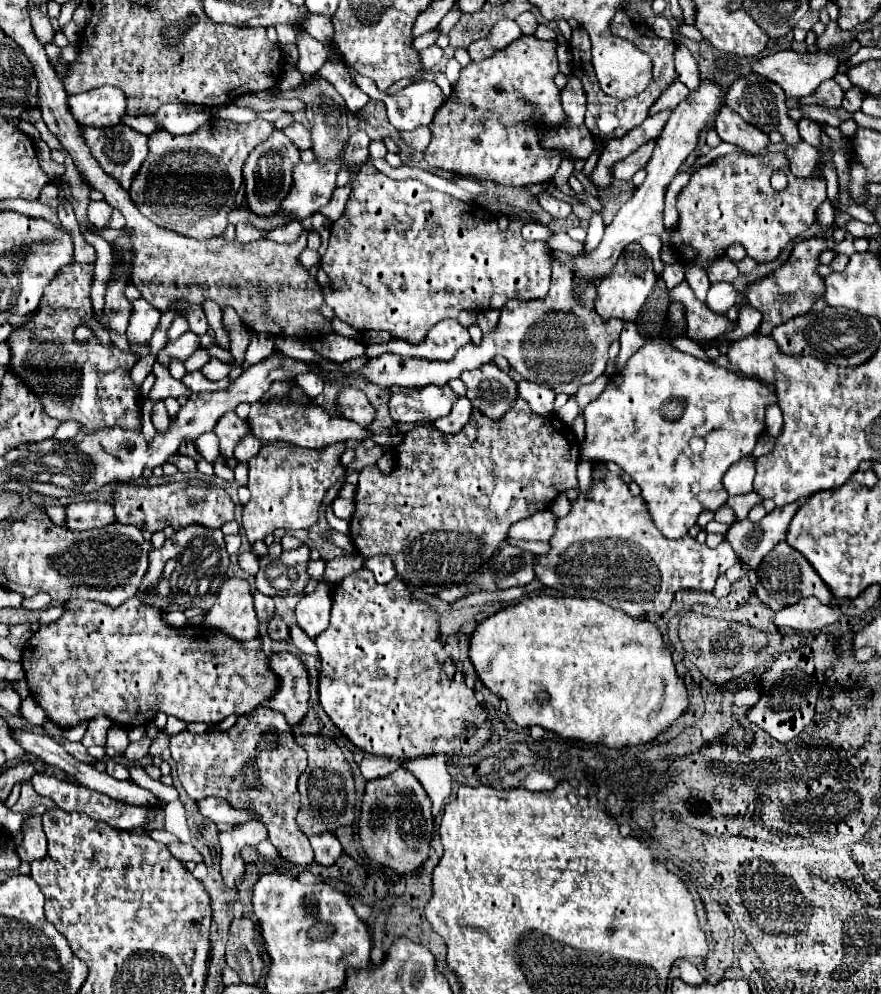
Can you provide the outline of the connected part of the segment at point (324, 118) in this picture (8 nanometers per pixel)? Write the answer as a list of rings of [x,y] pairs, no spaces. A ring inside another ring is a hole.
[[[318,79],[318,81],[312,81],[310,85],[306,87],[300,87],[300,89],[292,89],[292,91],[283,91],[280,89],[271,89],[255,93],[261,99],[268,99],[273,96],[276,99],[302,99],[306,103],[306,115],[308,115],[308,121],[310,121],[310,133],[312,133],[312,151],[316,155],[316,161],[322,161],[322,163],[328,163],[328,161],[336,161],[340,159],[342,155],[342,149],[346,145],[346,141],[350,139],[350,131],[348,131],[348,125],[346,125],[346,103],[344,99],[340,97],[340,93],[324,79]]]

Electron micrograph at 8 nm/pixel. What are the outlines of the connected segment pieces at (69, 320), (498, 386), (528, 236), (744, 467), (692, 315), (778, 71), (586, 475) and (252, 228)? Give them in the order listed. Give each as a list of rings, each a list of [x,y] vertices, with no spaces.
[[[80,263],[66,265],[58,271],[54,281],[48,285],[48,291],[44,291],[40,311],[32,321],[10,335],[10,365],[24,383],[28,383],[28,387],[36,389],[36,395],[44,399],[44,407],[54,419],[80,421],[84,433],[104,427],[140,429],[140,389],[130,379],[130,369],[136,363],[134,355],[124,353],[118,347],[106,349],[96,337],[82,343],[74,339],[74,327],[78,327],[82,319],[94,315],[90,301],[92,273],[94,265]]]
[[[486,363],[474,371],[464,371],[460,375],[460,379],[466,383],[468,391],[466,391],[466,397],[472,401],[472,407],[484,411],[484,415],[492,417],[492,419],[498,419],[498,415],[502,415],[504,411],[508,411],[508,407],[512,407],[514,399],[518,397],[518,391],[516,391],[516,381],[512,377],[508,377],[504,371],[500,371],[494,363]]]
[[[526,223],[521,230],[522,237],[527,241],[547,241],[548,237],[552,237],[554,235],[554,231],[552,229],[548,229],[548,227],[542,227],[541,224],[537,223]]]
[[[740,459],[740,463],[734,463],[724,479],[722,485],[728,491],[728,495],[746,495],[752,491],[752,481],[754,481],[754,459]]]
[[[682,281],[678,287],[670,289],[670,301],[682,303],[684,307],[684,317],[686,317],[687,333],[692,333],[692,341],[704,343],[711,339],[718,339],[728,335],[730,331],[736,329],[736,323],[732,323],[726,315],[714,313],[700,301],[696,299],[694,291],[686,281]]]
[[[788,49],[788,51],[778,51],[774,55],[766,55],[758,59],[752,65],[752,71],[778,83],[784,89],[786,97],[810,97],[816,93],[822,81],[834,79],[838,75],[838,67],[844,65],[846,61],[848,59],[844,57],[844,53],[796,53]]]
[[[580,459],[578,463],[578,481],[580,493],[588,493],[590,491],[590,483],[592,483],[592,461],[590,459]]]
[[[240,221],[235,227],[236,240],[239,243],[244,243],[244,245],[246,245],[246,243],[252,243],[252,241],[264,239],[268,231],[270,231],[270,229],[260,229],[260,227],[256,227],[252,221]]]

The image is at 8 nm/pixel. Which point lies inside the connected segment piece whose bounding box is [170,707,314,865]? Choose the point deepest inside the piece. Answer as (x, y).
(254, 765)

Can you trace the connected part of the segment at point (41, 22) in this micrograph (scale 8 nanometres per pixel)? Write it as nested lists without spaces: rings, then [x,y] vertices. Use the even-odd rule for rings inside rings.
[[[32,5],[30,11],[30,19],[32,19],[32,27],[36,31],[36,37],[40,39],[40,43],[50,43],[54,39],[54,29],[50,25],[50,19],[46,13],[42,13],[42,9],[38,5]]]

